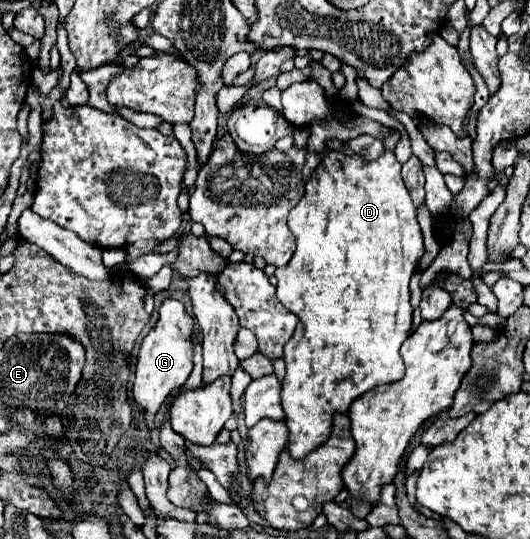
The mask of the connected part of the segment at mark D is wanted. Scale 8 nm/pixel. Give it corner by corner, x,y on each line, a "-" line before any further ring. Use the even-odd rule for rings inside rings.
307,79
307,81
301,81
301,83
293,83
291,87
287,87
283,91
283,115
285,119
297,127
297,129
307,129
309,131
309,141
307,141
307,151
309,153
323,153
323,161
327,163
321,163
317,165
317,169
313,171
309,183
305,185
305,195
301,197
301,201
289,211
289,229
291,233
295,235
295,241
297,241
297,249
291,257
291,261
283,267
279,267
275,271
275,277
277,277
277,299
283,303
283,307
287,307
289,311
293,311
297,317
299,317
299,323
297,323
297,329
293,333
293,337
287,341
285,345
285,363
287,363
287,375
283,379
283,391
281,391
281,401
283,401
283,411
285,411
285,421
289,425
289,451
291,451
291,457
293,459
301,459
305,457
309,451
313,451
315,447
319,447
323,441
327,441
329,437
329,431
331,431
331,419
333,419
333,413
339,411
339,413
347,413
349,405
359,397
363,395
365,391
377,387
377,385
385,385
385,383
393,383
393,381
399,381
405,373
405,367
403,367
403,359
399,355
399,347
403,345
403,341
409,337
409,331
411,331
411,315
413,315
413,307
409,303
409,279
415,271
415,263
417,259
423,255
423,233
421,233
421,227
417,223
417,209
415,205
411,203
411,195
401,179
401,163
395,159
395,153
385,149
381,157
377,157
373,163
365,163
365,159
361,159
361,155
343,155
339,151
329,151
329,139
337,139
341,143
347,143
349,139
353,137
359,137
359,135
373,135
375,139
385,139
389,137
393,131
385,125
381,125
379,121
373,121
373,119
367,119
367,117
361,117
361,115
355,115
355,113
349,113
345,121
339,119
339,111
335,107
335,101
329,97
327,99
327,93
325,89
313,81
313,79

